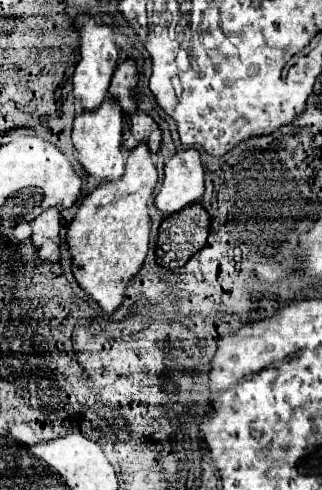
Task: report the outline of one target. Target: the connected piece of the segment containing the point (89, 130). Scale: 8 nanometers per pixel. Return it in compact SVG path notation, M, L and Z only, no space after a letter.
M107 95L103 105L91 113L77 113L73 123L73 145L77 151L77 161L89 177L95 179L95 185L105 181L117 181L123 175L127 151L121 149L121 107Z

